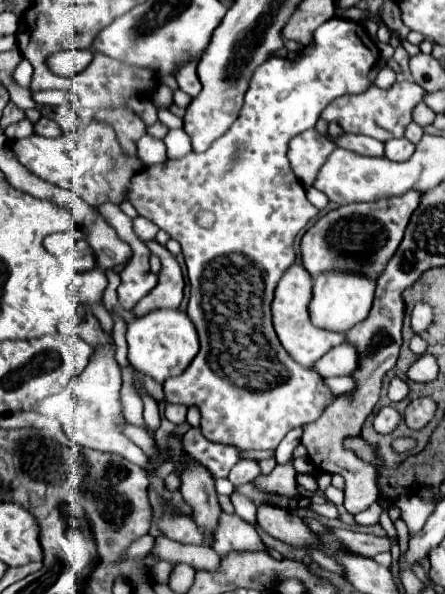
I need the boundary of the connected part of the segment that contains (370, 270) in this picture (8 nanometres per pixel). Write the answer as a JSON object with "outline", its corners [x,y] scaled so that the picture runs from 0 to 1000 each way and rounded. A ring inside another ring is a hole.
{"outline":[[[917,322],[903,332],[854,335],[840,342],[791,342],[769,345],[760,352],[724,362],[679,399],[674,426],[679,449],[701,463],[719,463],[728,456],[782,456],[804,460],[827,470],[849,470],[863,460],[872,436],[890,426],[908,386],[921,372],[921,362],[944,342],[939,322]]]}

